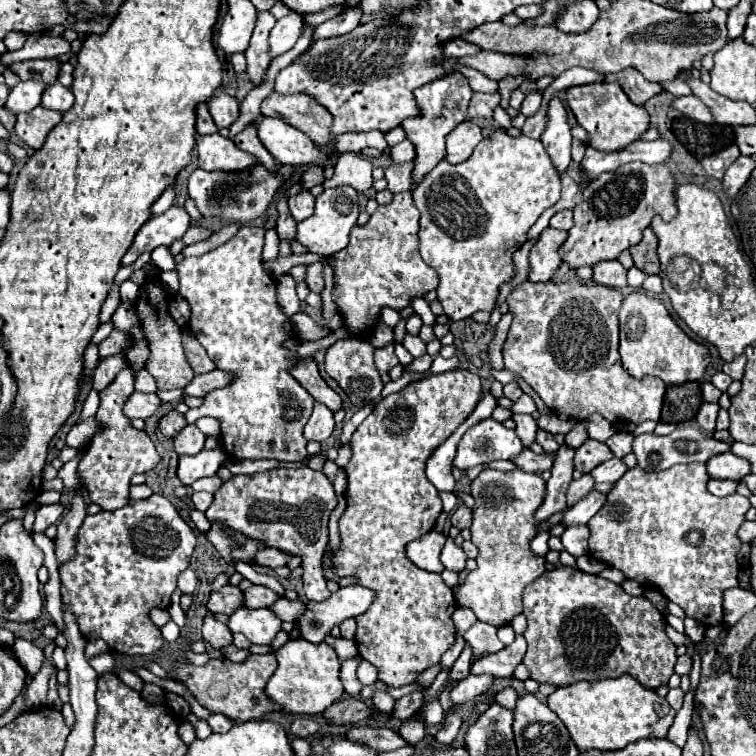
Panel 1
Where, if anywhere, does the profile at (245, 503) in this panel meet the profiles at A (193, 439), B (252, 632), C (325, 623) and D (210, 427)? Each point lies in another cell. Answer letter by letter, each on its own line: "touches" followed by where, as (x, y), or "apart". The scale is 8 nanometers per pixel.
A: apart
B: apart
C: touches (320, 601)
D: apart

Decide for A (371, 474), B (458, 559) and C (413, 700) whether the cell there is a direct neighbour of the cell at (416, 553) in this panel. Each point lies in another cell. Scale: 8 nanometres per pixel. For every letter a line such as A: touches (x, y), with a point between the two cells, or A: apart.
A: touches (413, 562)
B: touches (440, 554)
C: apart

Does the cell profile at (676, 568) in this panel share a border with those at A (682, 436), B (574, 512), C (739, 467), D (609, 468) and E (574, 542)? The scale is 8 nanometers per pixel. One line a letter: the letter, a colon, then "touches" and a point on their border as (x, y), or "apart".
A: touches (669, 467)
B: touches (598, 510)
C: touches (706, 471)
D: touches (622, 476)
E: touches (588, 537)

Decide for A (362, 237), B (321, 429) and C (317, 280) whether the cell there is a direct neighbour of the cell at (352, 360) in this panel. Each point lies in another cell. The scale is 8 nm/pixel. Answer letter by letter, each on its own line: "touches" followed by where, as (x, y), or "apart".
A: touches (361, 336)
B: apart
C: apart

